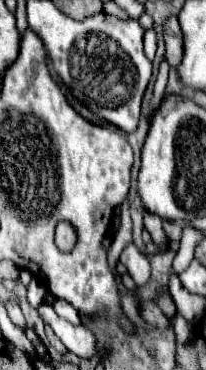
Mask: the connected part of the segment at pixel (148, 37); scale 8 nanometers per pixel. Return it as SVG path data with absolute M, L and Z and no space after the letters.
M149 29L149 31L145 33L145 55L153 61L155 51L157 51L157 33L155 33L153 29Z

